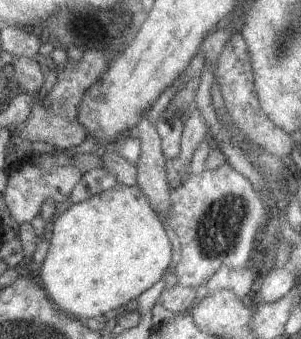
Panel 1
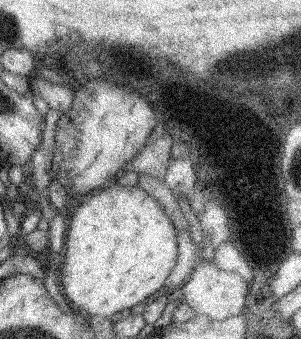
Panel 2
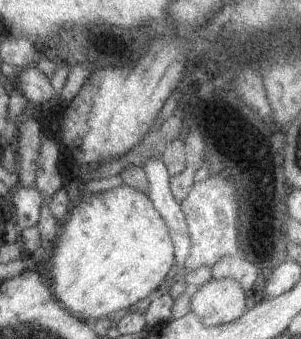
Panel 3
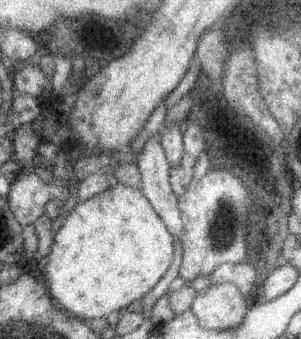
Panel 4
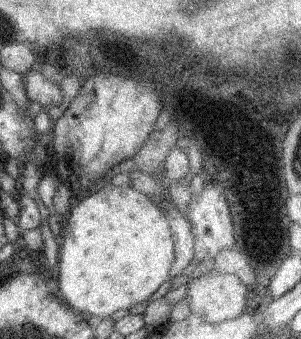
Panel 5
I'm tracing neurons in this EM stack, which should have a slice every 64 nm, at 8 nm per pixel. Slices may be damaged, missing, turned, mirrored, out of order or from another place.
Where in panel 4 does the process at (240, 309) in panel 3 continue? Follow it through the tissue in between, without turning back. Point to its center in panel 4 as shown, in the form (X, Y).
(219, 307)

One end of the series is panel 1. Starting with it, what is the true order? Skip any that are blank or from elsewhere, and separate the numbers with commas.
1, 4, 3, 5, 2

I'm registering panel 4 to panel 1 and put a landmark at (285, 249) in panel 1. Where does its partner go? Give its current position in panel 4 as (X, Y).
(285, 249)

